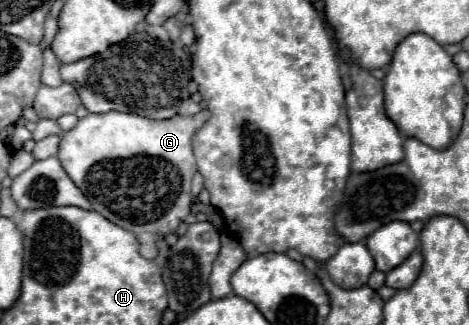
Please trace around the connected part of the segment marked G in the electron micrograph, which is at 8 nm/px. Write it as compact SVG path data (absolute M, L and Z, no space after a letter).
M203 109L193 117L175 115L165 121L153 121L133 113L89 113L79 123L61 135L57 159L61 161L67 175L89 199L91 209L109 219L111 223L137 235L141 255L145 259L157 257L157 237L177 231L179 223L191 213L191 179L197 171L193 155L193 135L207 123L209 111Z

